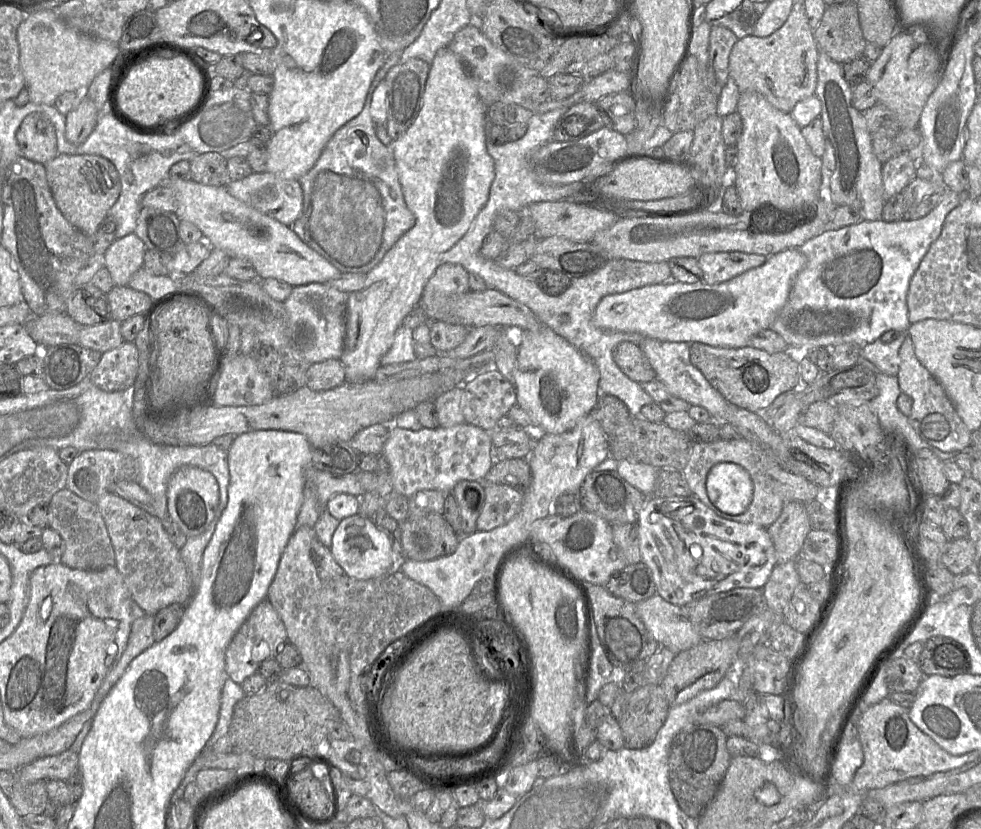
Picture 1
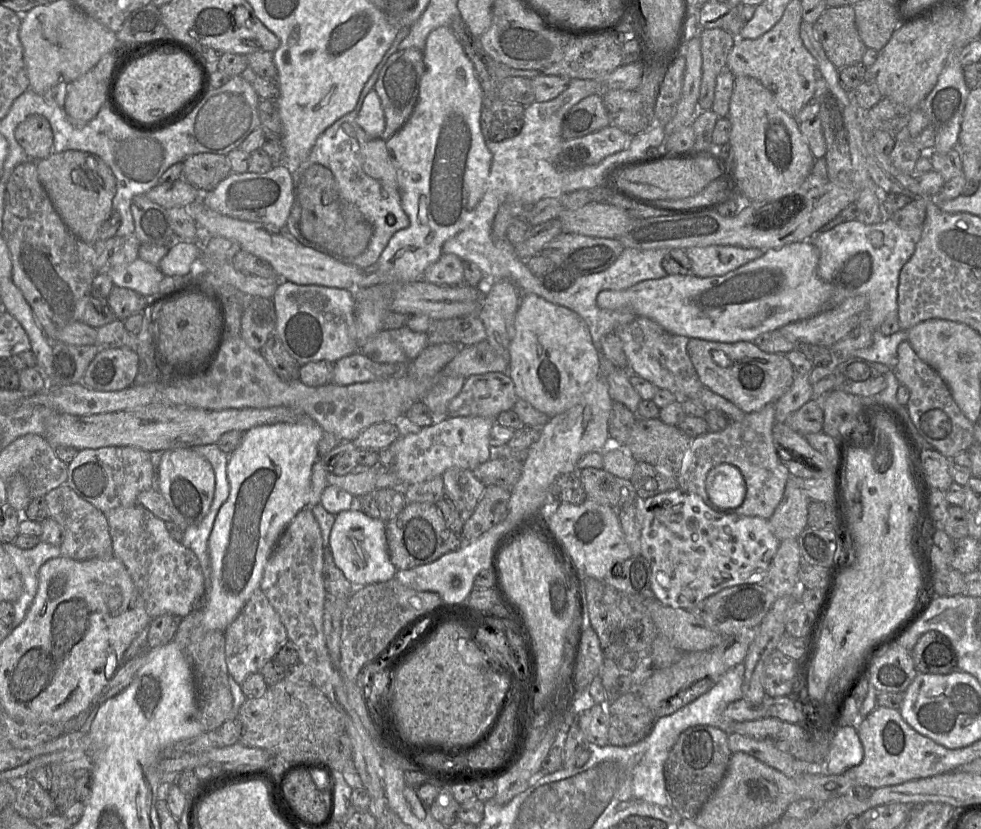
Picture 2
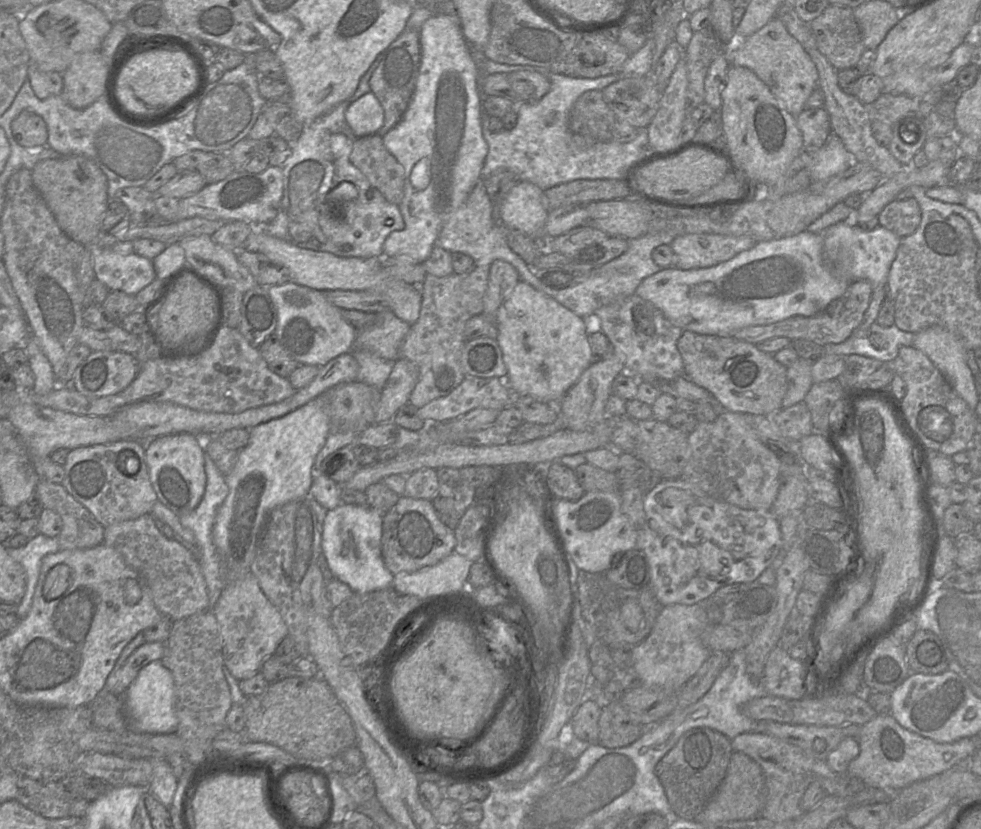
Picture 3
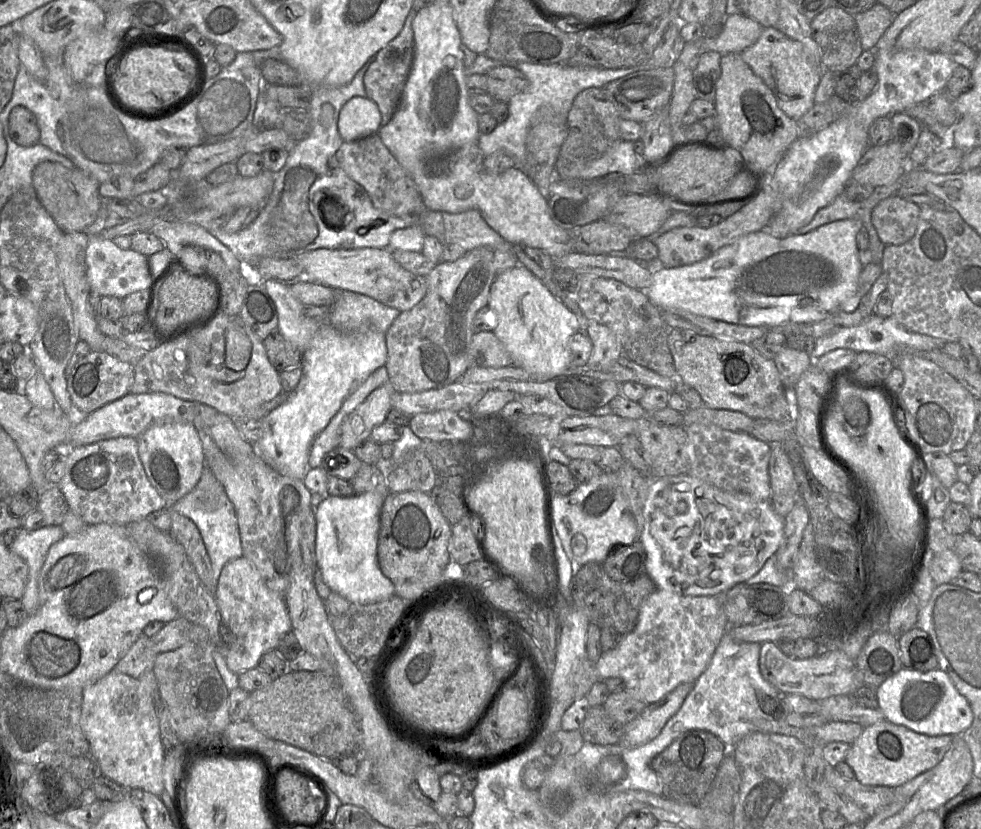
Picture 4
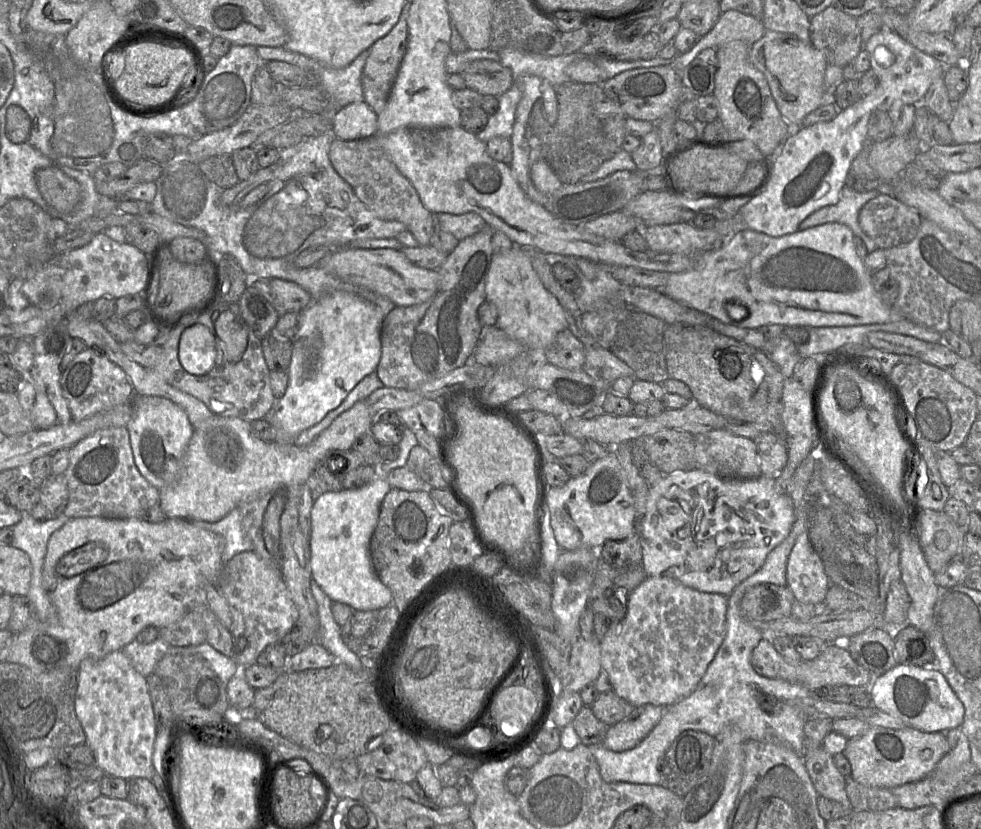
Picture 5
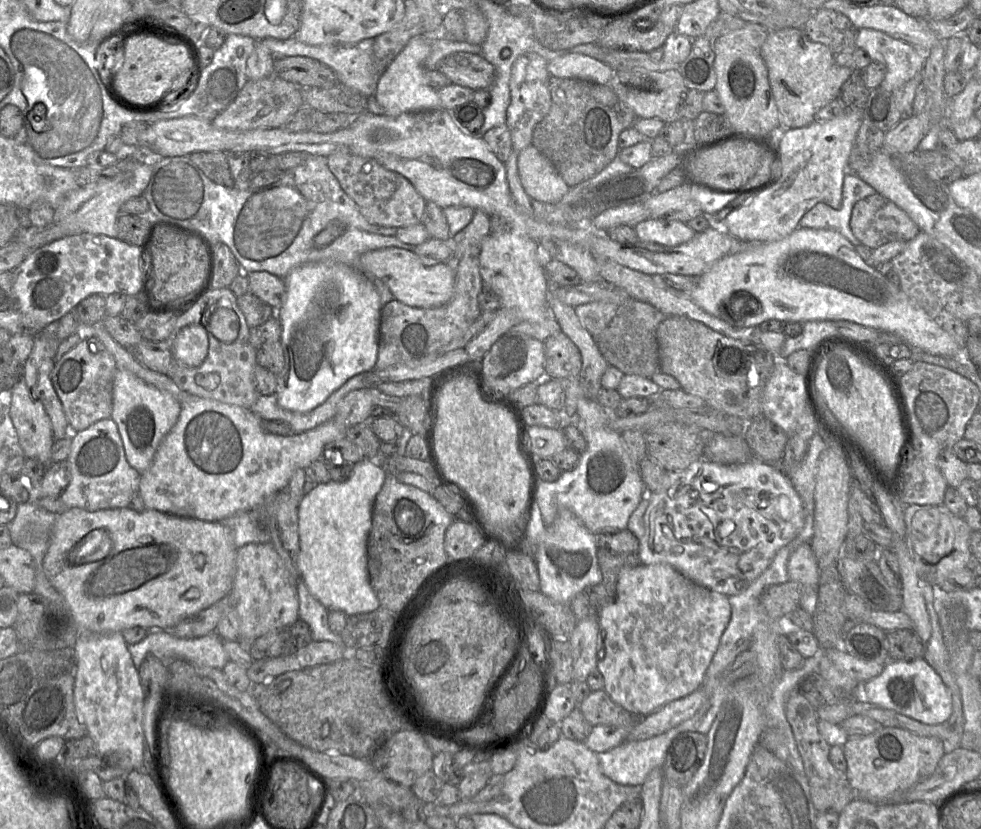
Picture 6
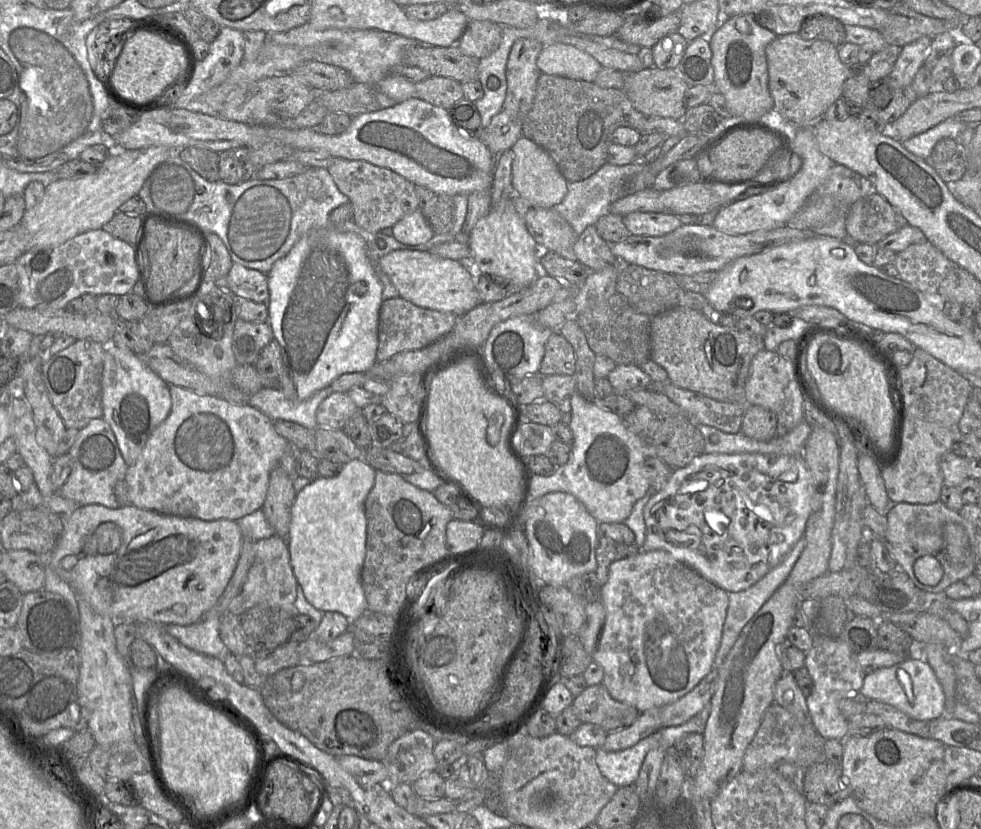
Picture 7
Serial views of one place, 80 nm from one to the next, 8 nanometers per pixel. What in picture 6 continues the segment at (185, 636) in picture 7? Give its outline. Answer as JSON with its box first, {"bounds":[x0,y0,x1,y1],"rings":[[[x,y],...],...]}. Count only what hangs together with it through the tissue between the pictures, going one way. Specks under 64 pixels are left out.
{"bounds":[128,629,230,669],"rings":[[[149,629],[148,635],[135,644],[128,645],[132,661],[138,669],[148,655],[161,661],[183,659],[193,664],[201,664],[223,669],[230,660],[223,640],[216,632],[197,638],[179,638],[169,630]]]}

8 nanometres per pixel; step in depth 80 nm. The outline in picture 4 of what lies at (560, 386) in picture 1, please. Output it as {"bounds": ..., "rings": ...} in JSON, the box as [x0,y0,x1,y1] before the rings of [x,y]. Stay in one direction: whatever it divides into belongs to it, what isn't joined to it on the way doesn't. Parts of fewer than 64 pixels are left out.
{"bounds":[488,263,579,377],"rings":[[[520,263],[495,276],[488,306],[497,315],[497,326],[493,331],[512,358],[512,364],[538,376],[554,377],[571,367],[569,338],[579,330],[576,316],[566,308],[529,269]]]}

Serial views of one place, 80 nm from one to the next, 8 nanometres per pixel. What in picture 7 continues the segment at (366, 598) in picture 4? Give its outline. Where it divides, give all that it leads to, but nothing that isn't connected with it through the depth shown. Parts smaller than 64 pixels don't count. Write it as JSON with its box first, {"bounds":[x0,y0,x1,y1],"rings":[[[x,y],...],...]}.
{"bounds":[287,458,376,622],"rings":[[[363,458],[342,465],[335,477],[317,477],[300,490],[290,511],[287,547],[290,564],[303,594],[315,609],[338,612],[353,622],[367,610],[361,584],[366,554],[364,502],[375,481],[376,470]]]}

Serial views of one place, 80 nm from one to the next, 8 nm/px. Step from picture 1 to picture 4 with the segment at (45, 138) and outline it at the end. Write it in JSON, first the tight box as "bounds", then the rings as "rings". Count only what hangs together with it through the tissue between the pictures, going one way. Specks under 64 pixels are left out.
{"bounds":[9,106,40,147],"rings":[[[15,106],[9,115],[9,135],[23,147],[38,144],[40,129],[36,116],[24,106]]]}

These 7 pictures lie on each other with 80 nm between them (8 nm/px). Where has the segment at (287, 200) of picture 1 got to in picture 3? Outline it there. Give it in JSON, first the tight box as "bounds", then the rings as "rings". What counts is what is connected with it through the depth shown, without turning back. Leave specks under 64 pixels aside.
{"bounds":[177,166,283,224],"rings":[[[269,166],[260,173],[236,169],[225,179],[206,184],[194,195],[179,199],[177,219],[201,216],[223,221],[244,221],[249,224],[269,223],[277,215],[283,196],[282,167]]]}

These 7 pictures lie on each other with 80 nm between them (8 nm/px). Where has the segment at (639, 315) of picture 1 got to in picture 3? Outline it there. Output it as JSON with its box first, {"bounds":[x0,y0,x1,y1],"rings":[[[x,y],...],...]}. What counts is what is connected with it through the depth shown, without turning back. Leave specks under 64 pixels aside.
{"bounds":[634,231,850,337],"rings":[[[804,231],[786,238],[756,242],[751,249],[708,268],[661,268],[642,280],[634,294],[654,305],[666,319],[683,331],[726,337],[749,326],[773,324],[794,316],[817,315],[840,298],[850,284],[824,259],[822,233]]]}

